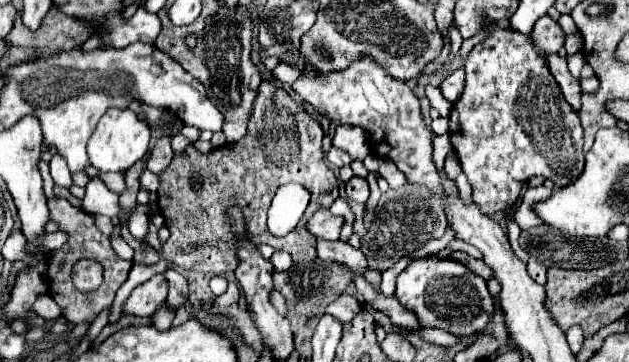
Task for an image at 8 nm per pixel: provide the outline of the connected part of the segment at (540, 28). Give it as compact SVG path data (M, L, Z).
M542 16L536 20L530 38L532 38L532 44L546 54L558 52L564 46L564 32L558 26L558 22L552 20L550 16Z

